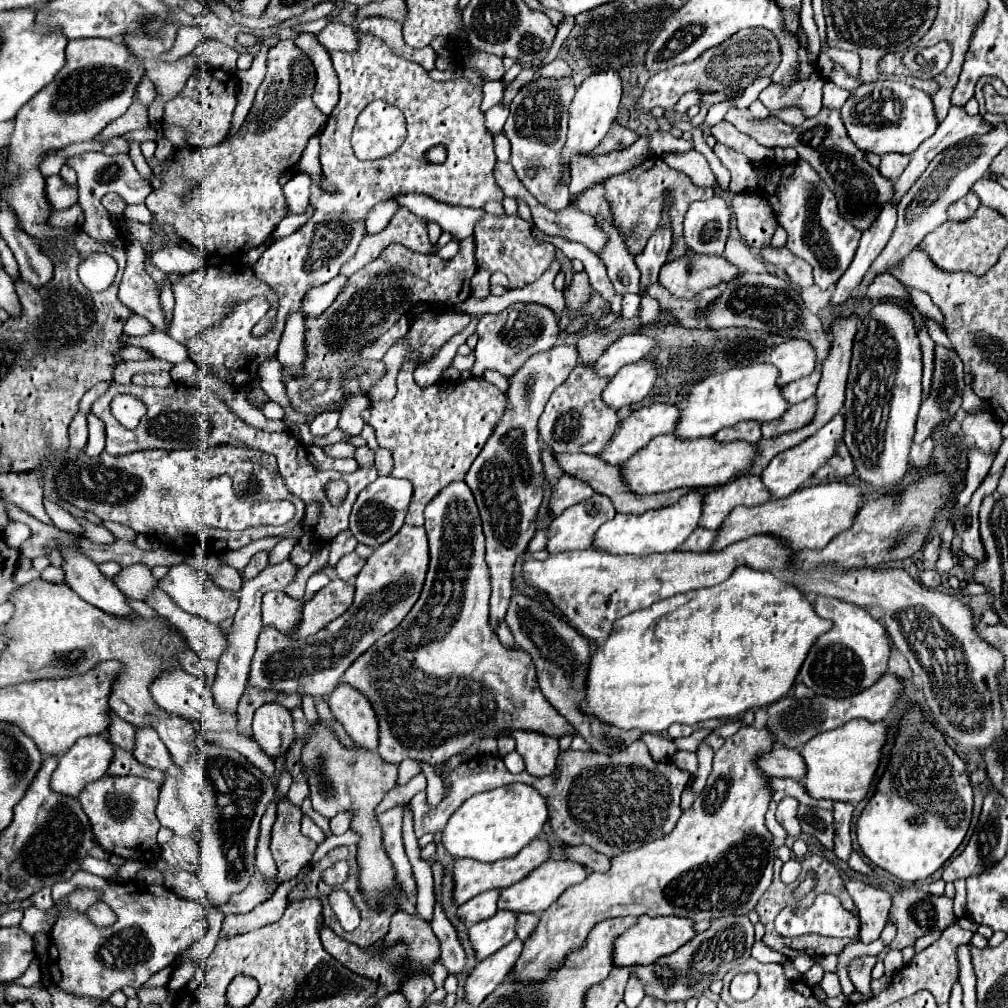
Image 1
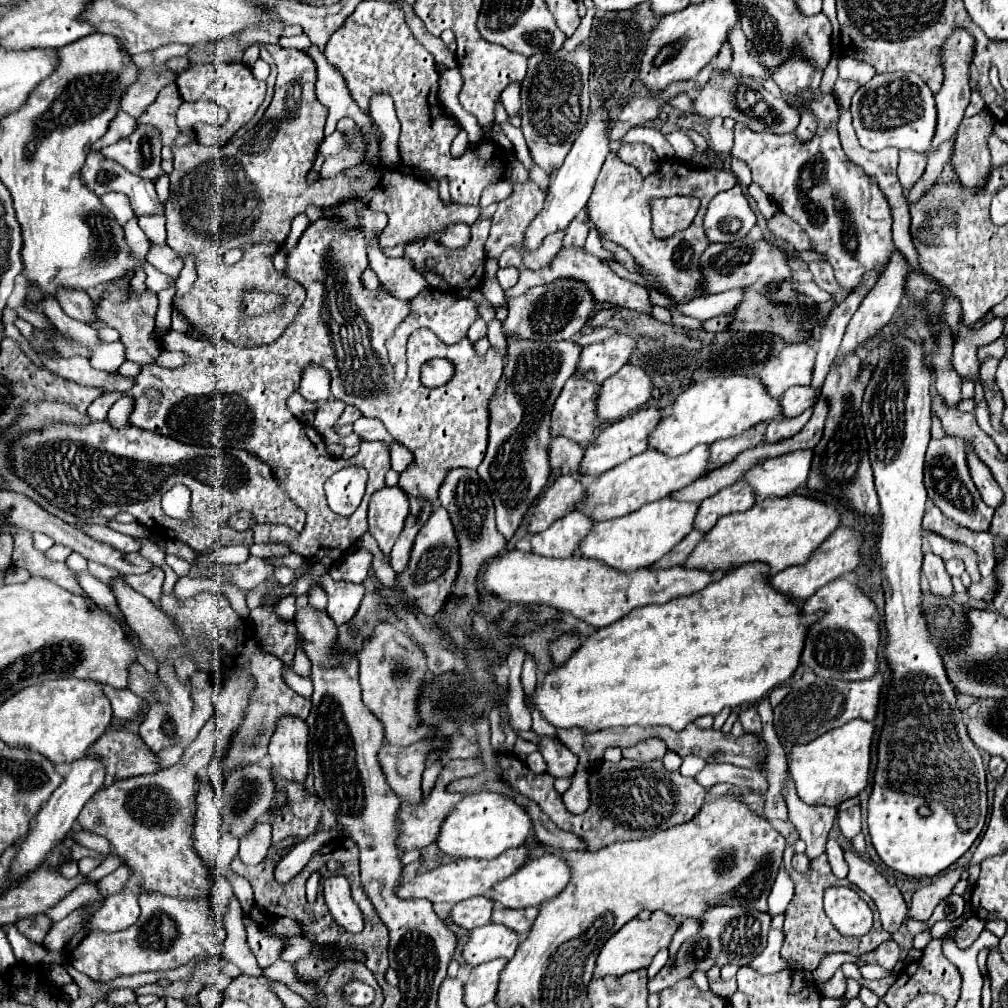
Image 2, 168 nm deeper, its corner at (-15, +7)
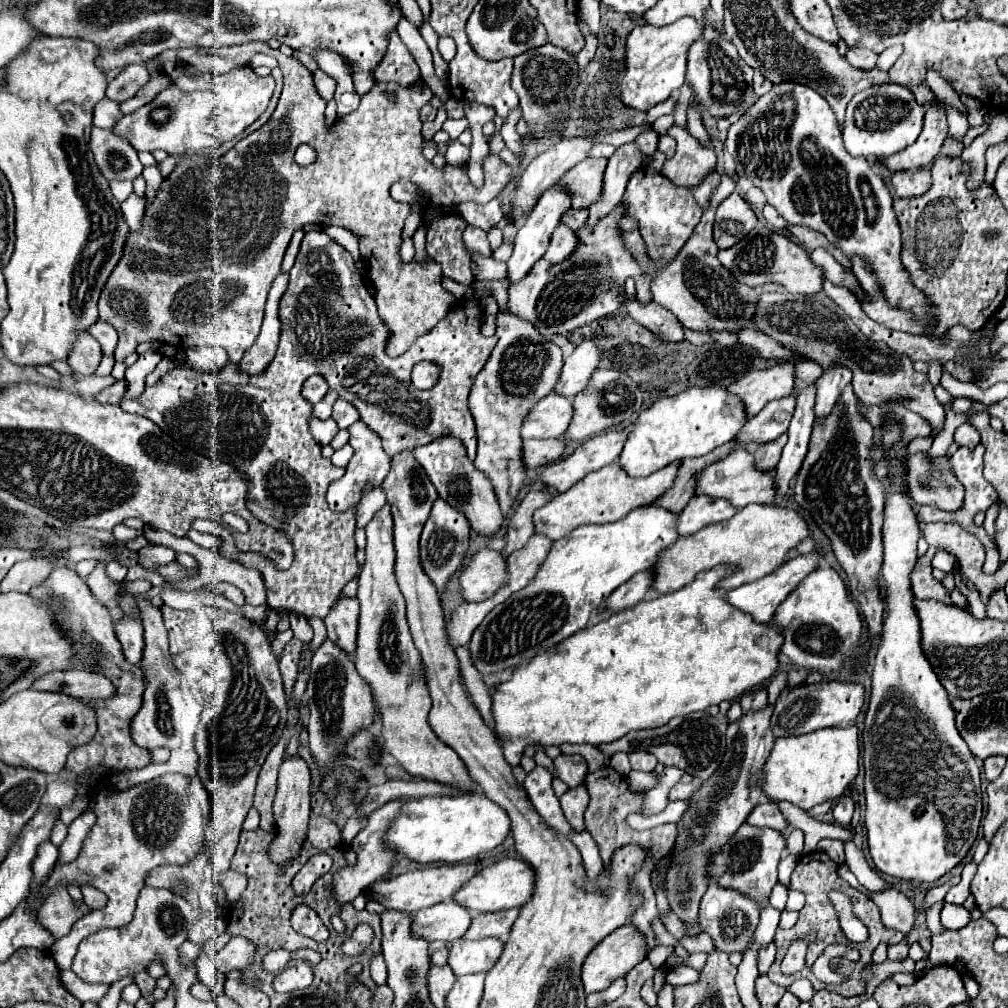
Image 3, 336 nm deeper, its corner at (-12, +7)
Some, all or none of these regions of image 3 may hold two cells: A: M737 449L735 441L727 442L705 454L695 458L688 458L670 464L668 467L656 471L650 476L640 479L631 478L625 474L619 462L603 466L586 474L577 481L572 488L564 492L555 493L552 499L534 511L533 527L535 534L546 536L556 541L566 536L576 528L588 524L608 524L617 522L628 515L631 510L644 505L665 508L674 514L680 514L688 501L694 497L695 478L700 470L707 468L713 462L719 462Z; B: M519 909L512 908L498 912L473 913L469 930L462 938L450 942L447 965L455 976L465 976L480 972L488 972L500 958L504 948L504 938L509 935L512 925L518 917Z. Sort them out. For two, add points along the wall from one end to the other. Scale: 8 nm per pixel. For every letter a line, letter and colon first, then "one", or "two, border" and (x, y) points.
A: two, border (680, 461), (673, 481), (651, 504)
B: two, border (463, 937), (477, 939), (487, 936), (498, 936), (502, 938)

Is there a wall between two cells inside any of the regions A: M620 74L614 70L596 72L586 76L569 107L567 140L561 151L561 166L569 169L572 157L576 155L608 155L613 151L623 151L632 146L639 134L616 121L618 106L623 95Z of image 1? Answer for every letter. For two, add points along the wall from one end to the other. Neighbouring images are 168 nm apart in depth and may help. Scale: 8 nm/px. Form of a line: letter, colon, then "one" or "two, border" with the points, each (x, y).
A: two, border (615, 119), (604, 136), (593, 153)

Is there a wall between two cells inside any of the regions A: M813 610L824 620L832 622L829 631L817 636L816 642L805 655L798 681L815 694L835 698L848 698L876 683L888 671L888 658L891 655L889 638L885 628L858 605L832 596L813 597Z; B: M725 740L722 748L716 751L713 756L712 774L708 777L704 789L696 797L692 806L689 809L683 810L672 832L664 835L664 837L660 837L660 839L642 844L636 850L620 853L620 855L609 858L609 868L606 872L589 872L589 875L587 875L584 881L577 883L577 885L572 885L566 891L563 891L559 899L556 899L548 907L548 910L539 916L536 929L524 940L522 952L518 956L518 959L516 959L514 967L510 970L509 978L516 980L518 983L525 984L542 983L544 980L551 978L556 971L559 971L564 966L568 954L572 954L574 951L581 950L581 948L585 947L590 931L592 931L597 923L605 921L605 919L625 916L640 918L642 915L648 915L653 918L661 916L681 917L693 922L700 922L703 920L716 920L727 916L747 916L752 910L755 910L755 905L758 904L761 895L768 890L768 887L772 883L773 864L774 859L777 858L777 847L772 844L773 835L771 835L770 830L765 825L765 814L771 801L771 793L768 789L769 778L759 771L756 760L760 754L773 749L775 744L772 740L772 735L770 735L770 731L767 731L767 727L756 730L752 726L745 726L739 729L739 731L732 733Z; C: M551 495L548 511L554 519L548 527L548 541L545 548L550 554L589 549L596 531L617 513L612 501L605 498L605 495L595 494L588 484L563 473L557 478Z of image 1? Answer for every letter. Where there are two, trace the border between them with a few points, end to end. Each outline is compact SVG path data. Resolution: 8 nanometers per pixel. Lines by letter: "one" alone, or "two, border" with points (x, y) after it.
A: one
B: one
C: two, border (594, 494), (568, 506), (554, 516)

